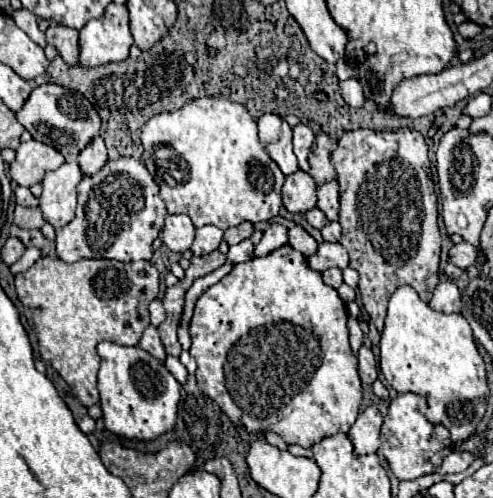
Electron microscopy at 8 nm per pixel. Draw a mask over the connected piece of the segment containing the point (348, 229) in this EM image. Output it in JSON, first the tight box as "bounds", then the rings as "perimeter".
{"bounds":[331,127,439,329],"perimeter":[[[409,127],[397,131],[373,131],[355,129],[343,133],[331,153],[331,163],[337,171],[337,181],[341,187],[341,209],[339,223],[343,227],[341,245],[349,251],[349,267],[357,269],[361,275],[359,291],[361,301],[377,329],[383,329],[387,315],[387,301],[399,285],[411,285],[423,301],[429,303],[439,277],[439,225],[437,225],[437,197],[431,189],[431,165],[427,157],[425,137]]]}

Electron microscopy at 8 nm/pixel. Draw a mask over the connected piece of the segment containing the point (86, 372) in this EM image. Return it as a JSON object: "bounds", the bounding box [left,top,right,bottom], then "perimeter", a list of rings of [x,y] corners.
{"bounds":[15,257,159,407],"perimeter":[[[41,257],[31,269],[15,275],[15,289],[21,305],[25,307],[25,317],[35,329],[35,335],[39,339],[39,353],[43,361],[51,363],[51,367],[65,379],[73,395],[85,407],[91,407],[99,403],[99,393],[97,393],[99,357],[97,357],[95,345],[103,339],[119,345],[139,343],[141,333],[149,325],[147,305],[151,303],[151,299],[157,297],[157,291],[159,291],[159,271],[149,261],[119,263],[109,259],[79,259],[67,265],[59,257],[55,259]]]}

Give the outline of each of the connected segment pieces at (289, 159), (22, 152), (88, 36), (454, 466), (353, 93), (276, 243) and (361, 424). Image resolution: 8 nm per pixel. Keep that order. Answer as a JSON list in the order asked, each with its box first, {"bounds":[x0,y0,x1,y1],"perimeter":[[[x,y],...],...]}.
[{"bounds":[257,113,299,175],"perimeter":[[[265,113],[257,123],[259,123],[259,139],[269,151],[271,159],[283,171],[283,175],[291,175],[299,171],[297,157],[291,145],[291,127],[279,115],[271,115],[271,113]]]},{"bounds":[9,139,65,187],"perimeter":[[[31,139],[19,145],[17,157],[9,165],[9,177],[21,187],[31,187],[35,183],[41,183],[47,171],[57,169],[63,163],[65,157],[55,147]]]},{"bounds":[79,3,133,67],"perimeter":[[[109,3],[101,19],[93,19],[79,31],[83,67],[97,67],[103,63],[125,61],[133,35],[129,31],[129,11],[125,5]]]},{"bounds":[437,451,477,475],"perimeter":[[[453,451],[449,457],[445,457],[445,461],[441,463],[441,469],[437,469],[437,473],[439,475],[445,475],[445,473],[461,473],[475,459],[477,459],[477,455],[473,455],[469,451]]]},{"bounds":[341,79,365,107],"perimeter":[[[357,79],[341,81],[341,95],[351,107],[363,107],[365,105],[365,93],[363,85]]]},{"bounds":[255,223,287,257],"perimeter":[[[273,223],[269,225],[269,229],[263,233],[263,239],[259,241],[259,245],[255,245],[255,257],[263,257],[269,255],[271,251],[279,249],[281,245],[287,243],[287,227]]]},{"bounds":[349,407,383,453],"perimeter":[[[367,407],[349,429],[349,437],[353,439],[355,453],[375,453],[379,449],[379,429],[383,423],[383,415],[377,407]]]}]

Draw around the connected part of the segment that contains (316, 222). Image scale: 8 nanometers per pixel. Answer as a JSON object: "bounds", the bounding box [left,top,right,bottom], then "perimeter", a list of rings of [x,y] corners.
{"bounds":[305,207,329,229],"perimeter":[[[315,207],[315,209],[311,209],[311,211],[307,211],[307,213],[305,213],[305,219],[307,219],[307,221],[309,221],[309,225],[313,225],[315,229],[323,229],[323,227],[329,223],[329,221],[327,221],[327,217],[325,217],[317,207]]]}

